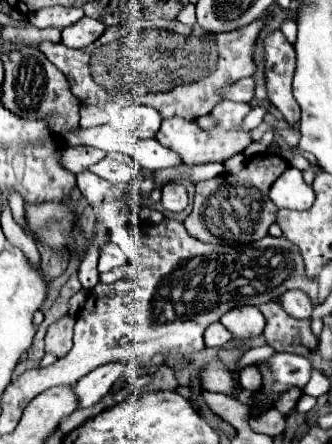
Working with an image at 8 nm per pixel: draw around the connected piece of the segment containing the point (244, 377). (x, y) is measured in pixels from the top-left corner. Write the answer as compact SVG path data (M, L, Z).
M247 366L241 370L239 374L239 382L243 388L251 390L251 392L257 392L261 388L261 374L257 370L257 366Z

